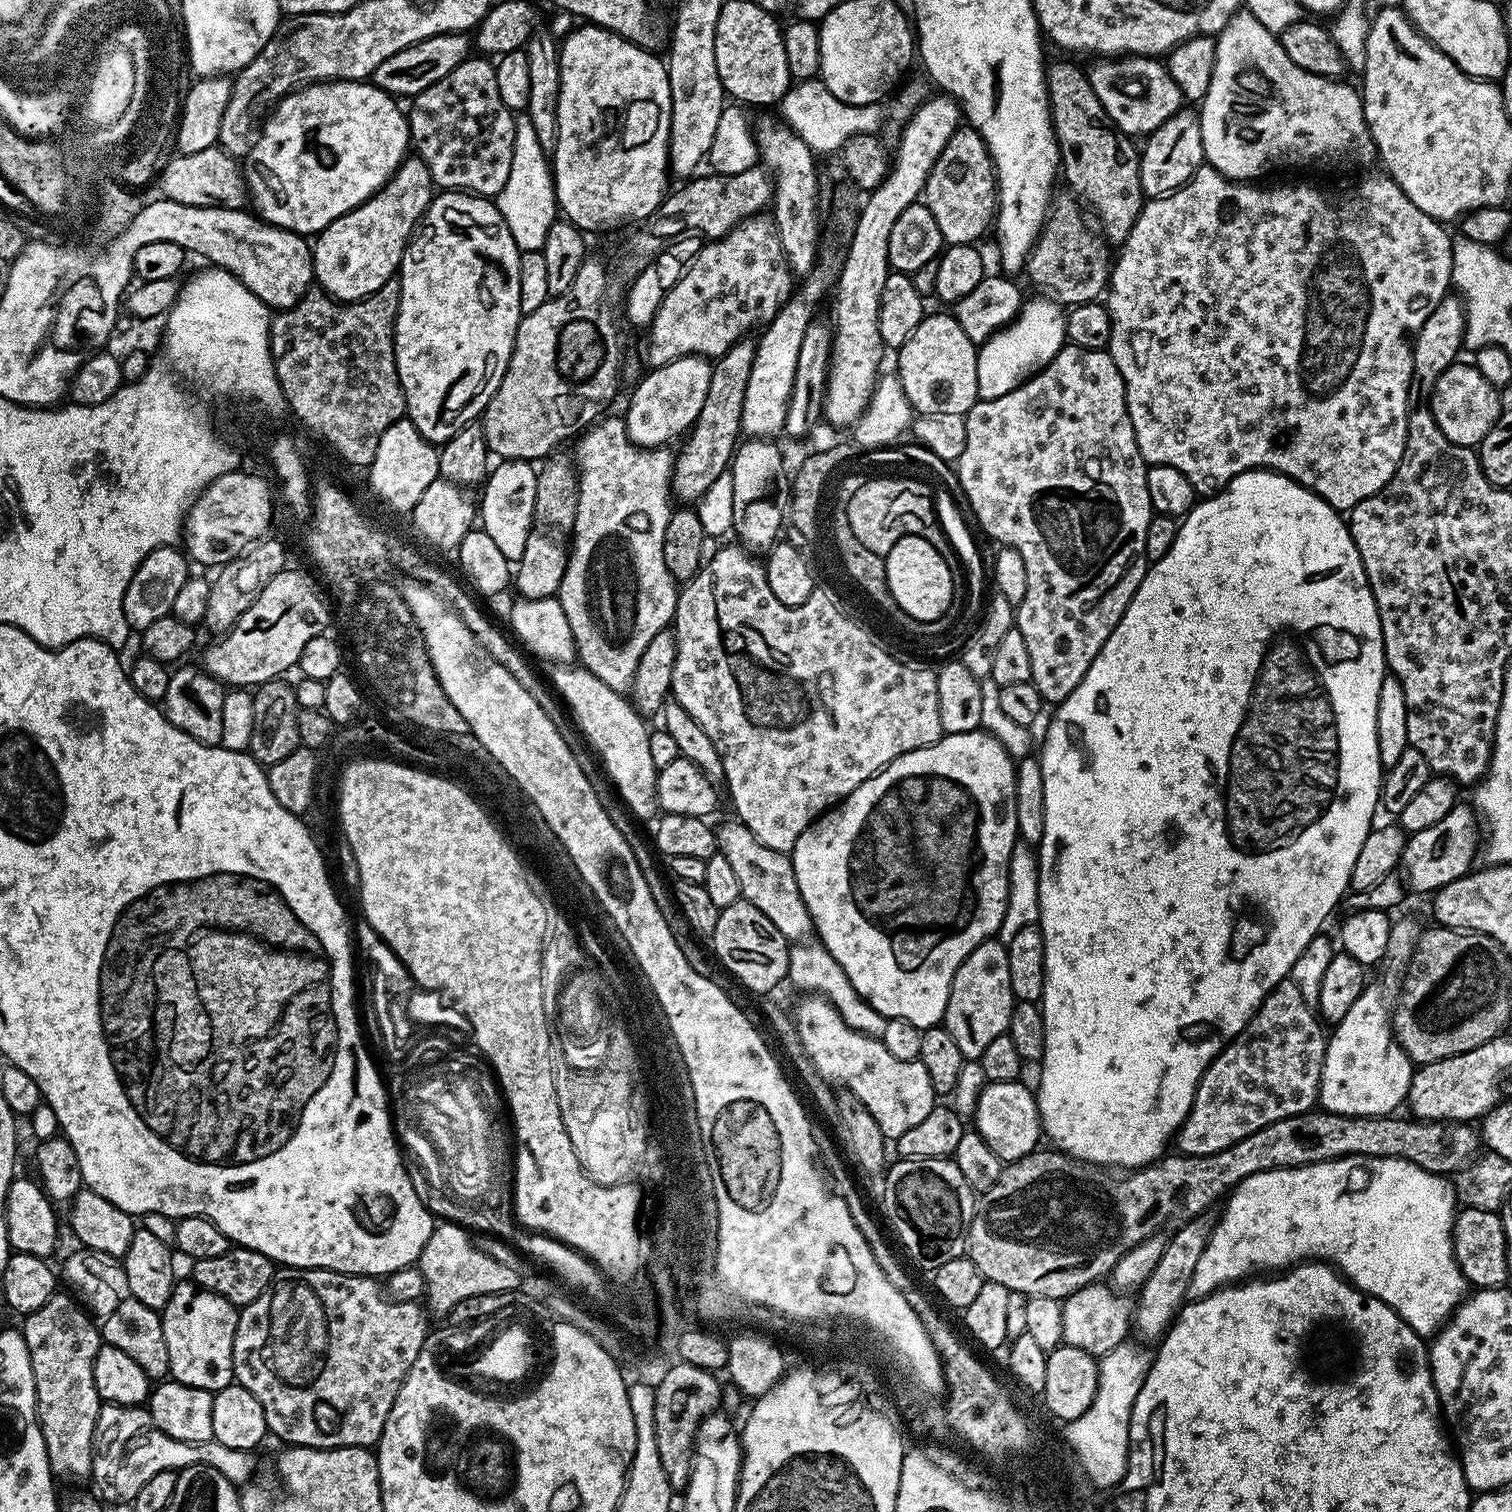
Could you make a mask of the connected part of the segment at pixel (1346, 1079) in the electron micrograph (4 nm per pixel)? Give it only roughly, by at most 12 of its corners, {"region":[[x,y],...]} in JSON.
{"region":[[1369,983],[1324,1051],[1319,1107],[1390,1116],[1414,1065]]}

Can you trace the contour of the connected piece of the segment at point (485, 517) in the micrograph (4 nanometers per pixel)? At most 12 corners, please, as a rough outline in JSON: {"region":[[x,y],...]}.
{"region":[[500,460],[478,524],[509,562],[534,533],[537,469]]}

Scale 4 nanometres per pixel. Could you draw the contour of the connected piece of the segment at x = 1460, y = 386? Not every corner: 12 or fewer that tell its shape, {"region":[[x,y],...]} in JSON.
{"region":[[1470,362],[1433,381],[1428,406],[1456,445],[1477,447],[1499,389]]}

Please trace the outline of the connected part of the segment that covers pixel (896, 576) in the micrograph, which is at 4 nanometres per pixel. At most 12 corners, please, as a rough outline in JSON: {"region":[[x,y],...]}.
{"region":[[903,536],[884,557],[894,602],[942,618],[953,565],[926,538]]}

